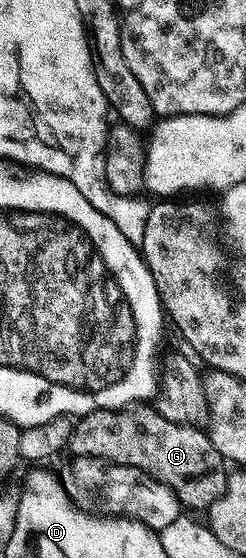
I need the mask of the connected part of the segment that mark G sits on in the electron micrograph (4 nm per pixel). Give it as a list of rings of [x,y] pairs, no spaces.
[[[129,406],[123,410],[99,408],[75,421],[67,451],[73,457],[89,456],[142,470],[165,484],[185,509],[207,510],[226,490],[230,472],[222,454],[203,427],[175,424],[152,406]]]

